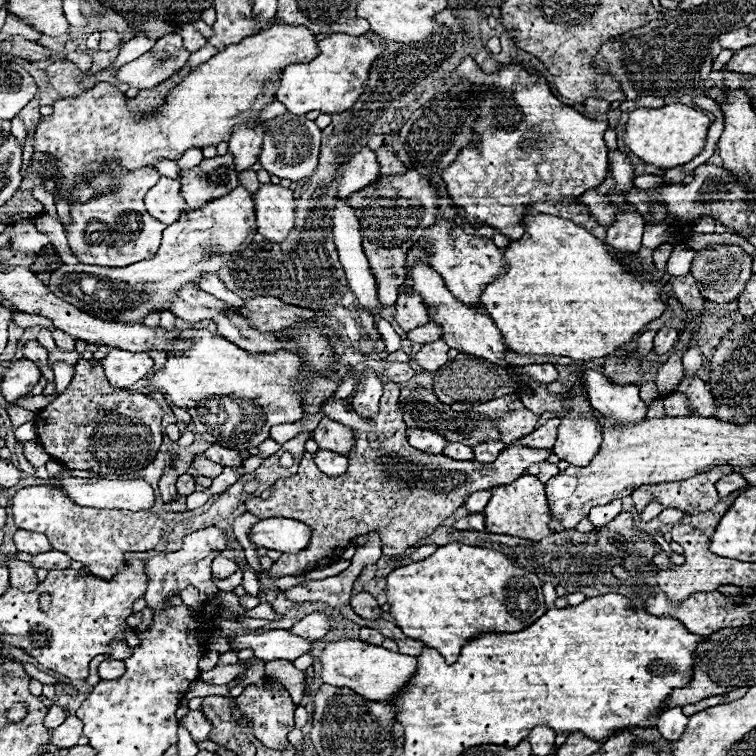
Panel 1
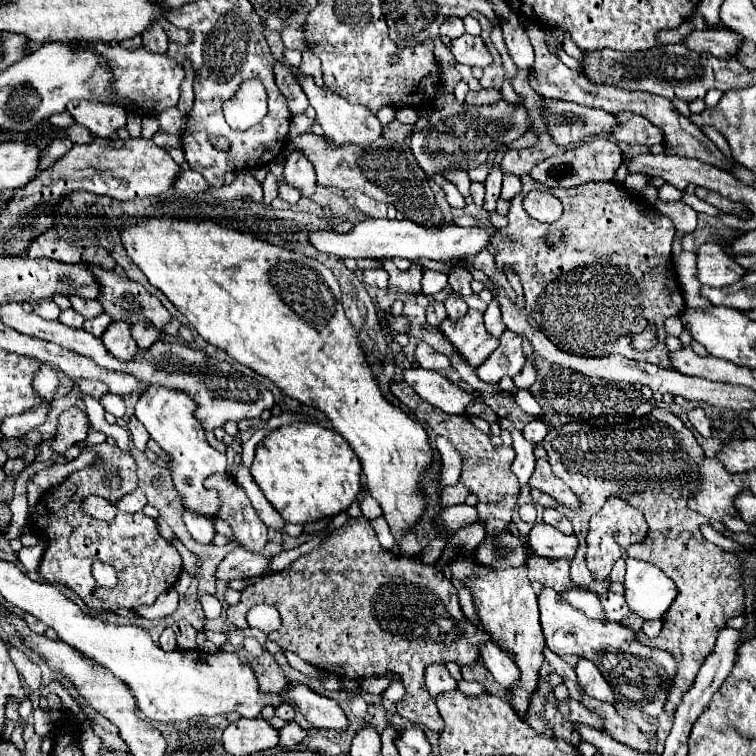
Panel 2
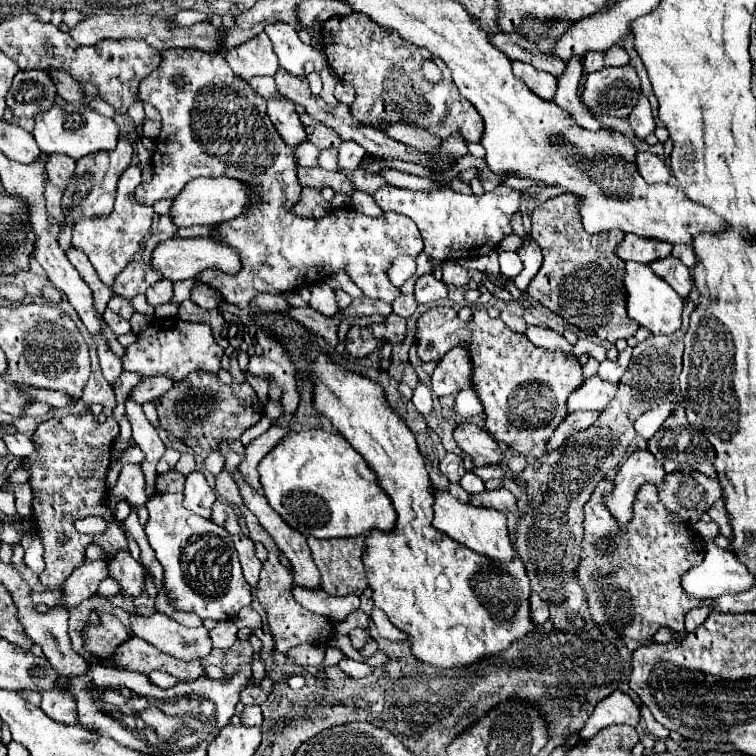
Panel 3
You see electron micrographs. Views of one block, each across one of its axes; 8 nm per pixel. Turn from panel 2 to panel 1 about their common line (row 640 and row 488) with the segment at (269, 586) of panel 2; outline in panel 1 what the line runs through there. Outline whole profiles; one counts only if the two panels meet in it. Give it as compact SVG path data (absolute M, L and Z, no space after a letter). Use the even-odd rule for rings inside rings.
M384 384L380 412L374 420L356 416L346 400L326 400L326 416L356 432L356 446L350 452L348 470L342 476L328 476L317 468L314 455L305 452L296 474L274 484L272 498L246 500L248 512L258 518L292 518L314 530L312 540L304 550L282 554L274 562L268 570L274 578L290 576L304 568L316 570L318 566L326 566L318 564L326 556L330 556L330 562L336 562L340 560L340 552L354 538L372 530L380 532L382 552L390 558L400 558L408 548L428 538L452 512L456 512L468 500L468 494L514 482L528 470L528 466L546 462L552 452L546 448L510 444L500 452L496 462L480 464L476 460L456 462L444 454L416 450L406 440L406 424L398 408L398 396L398 384Z

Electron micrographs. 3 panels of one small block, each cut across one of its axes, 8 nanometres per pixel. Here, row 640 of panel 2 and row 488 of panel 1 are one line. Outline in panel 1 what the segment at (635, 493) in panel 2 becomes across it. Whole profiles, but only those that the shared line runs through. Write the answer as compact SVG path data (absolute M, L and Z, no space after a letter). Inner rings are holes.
M720 468L692 476L684 482L666 482L666 484L641 486L632 494L638 513L642 514L651 501L660 502L662 508L678 508L688 516L712 510L720 496L714 484L720 478Z

